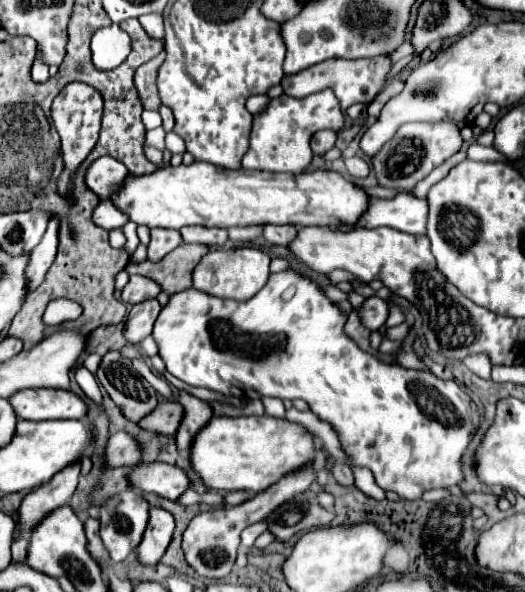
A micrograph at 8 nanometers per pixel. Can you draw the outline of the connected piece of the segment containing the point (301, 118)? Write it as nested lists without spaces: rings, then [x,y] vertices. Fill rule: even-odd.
[[[324,90],[300,100],[290,98],[286,94],[282,94],[280,98],[272,98],[266,112],[254,118],[250,134],[250,150],[242,160],[242,168],[300,174],[312,160],[312,150],[310,150],[312,134],[322,128],[340,130],[342,124],[344,124],[344,112],[340,110],[340,104],[334,98],[332,90]]]

